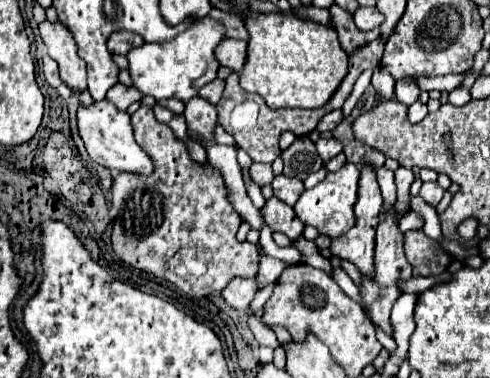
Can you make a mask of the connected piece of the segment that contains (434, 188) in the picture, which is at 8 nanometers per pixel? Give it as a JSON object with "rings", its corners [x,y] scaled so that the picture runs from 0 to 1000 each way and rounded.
{"rings":[[[867,481],[863,497],[859,497],[859,508],[855,508],[855,519],[859,519],[876,545],[892,545],[892,540],[900,534],[904,513],[908,513],[908,503],[904,503],[892,481]]]}

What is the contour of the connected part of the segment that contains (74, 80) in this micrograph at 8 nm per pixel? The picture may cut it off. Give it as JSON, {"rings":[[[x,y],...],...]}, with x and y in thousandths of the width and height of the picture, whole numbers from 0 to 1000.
{"rings":[[[88,53],[80,63],[80,90],[100,132],[100,148],[120,169],[124,212],[145,228],[149,243],[165,243],[178,233],[173,164],[157,148],[157,116],[137,69],[120,53],[100,58]]]}

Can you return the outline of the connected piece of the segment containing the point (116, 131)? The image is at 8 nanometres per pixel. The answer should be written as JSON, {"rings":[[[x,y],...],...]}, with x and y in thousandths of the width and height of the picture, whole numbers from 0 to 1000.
{"rings":[[[218,259],[206,270],[190,270],[182,280],[169,280],[157,291],[157,328],[161,328],[161,360],[178,392],[178,407],[198,434],[231,450],[231,455],[276,455],[304,466],[312,455],[308,418],[288,397],[288,386],[271,365],[267,339],[267,307],[251,291],[243,291],[235,275],[227,275]]]}

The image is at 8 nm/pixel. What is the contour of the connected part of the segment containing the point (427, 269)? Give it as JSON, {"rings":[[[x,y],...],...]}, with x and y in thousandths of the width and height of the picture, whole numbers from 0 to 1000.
{"rings":[[[859,608],[827,614],[827,677],[843,704],[843,730],[892,730],[924,688],[888,635],[863,630]]]}

